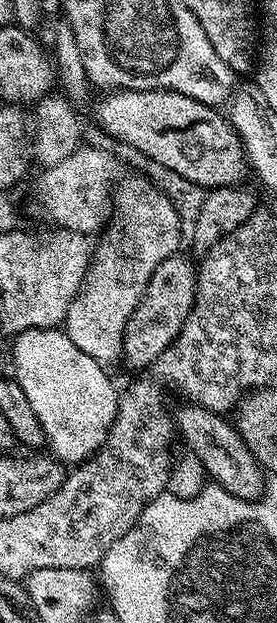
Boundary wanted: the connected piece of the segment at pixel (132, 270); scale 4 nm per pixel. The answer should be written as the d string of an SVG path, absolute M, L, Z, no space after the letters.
M136 182L125 194L115 195L114 218L115 221L120 221L120 226L113 225L107 231L108 239L101 246L99 243L95 247L94 257L92 263L88 265L84 283L80 285L80 290L74 296L62 323L62 329L70 336L70 340L74 340L74 344L78 344L78 348L82 348L86 356L102 364L121 361L122 340L134 308L138 308L158 264L173 257L180 246L180 214L176 211L175 204L162 191L152 190L148 182Z

